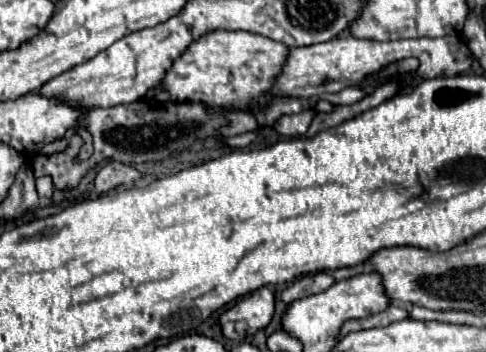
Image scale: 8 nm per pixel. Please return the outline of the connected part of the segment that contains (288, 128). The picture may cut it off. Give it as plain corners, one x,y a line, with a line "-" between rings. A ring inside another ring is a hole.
305,109
297,115
283,115
277,123
275,123
275,129
281,133
281,135
291,135
291,137
297,137
297,135
305,135
307,127
311,125
315,117
315,111
311,109

